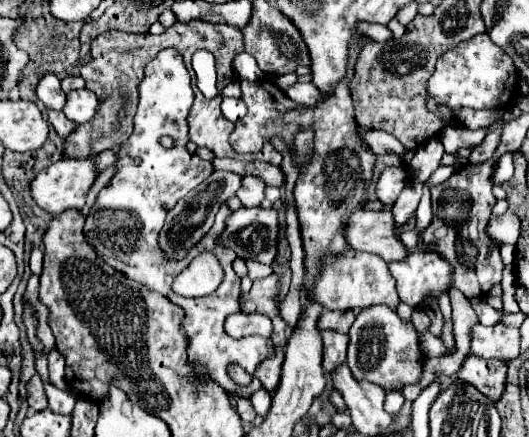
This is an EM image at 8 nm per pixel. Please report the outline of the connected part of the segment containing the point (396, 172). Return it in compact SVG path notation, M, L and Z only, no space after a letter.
M406 166L401 167L385 167L379 175L379 181L377 181L377 187L375 187L375 193L377 193L377 199L391 207L395 203L395 199L399 197L399 193L403 191L403 187L409 184L409 171Z

